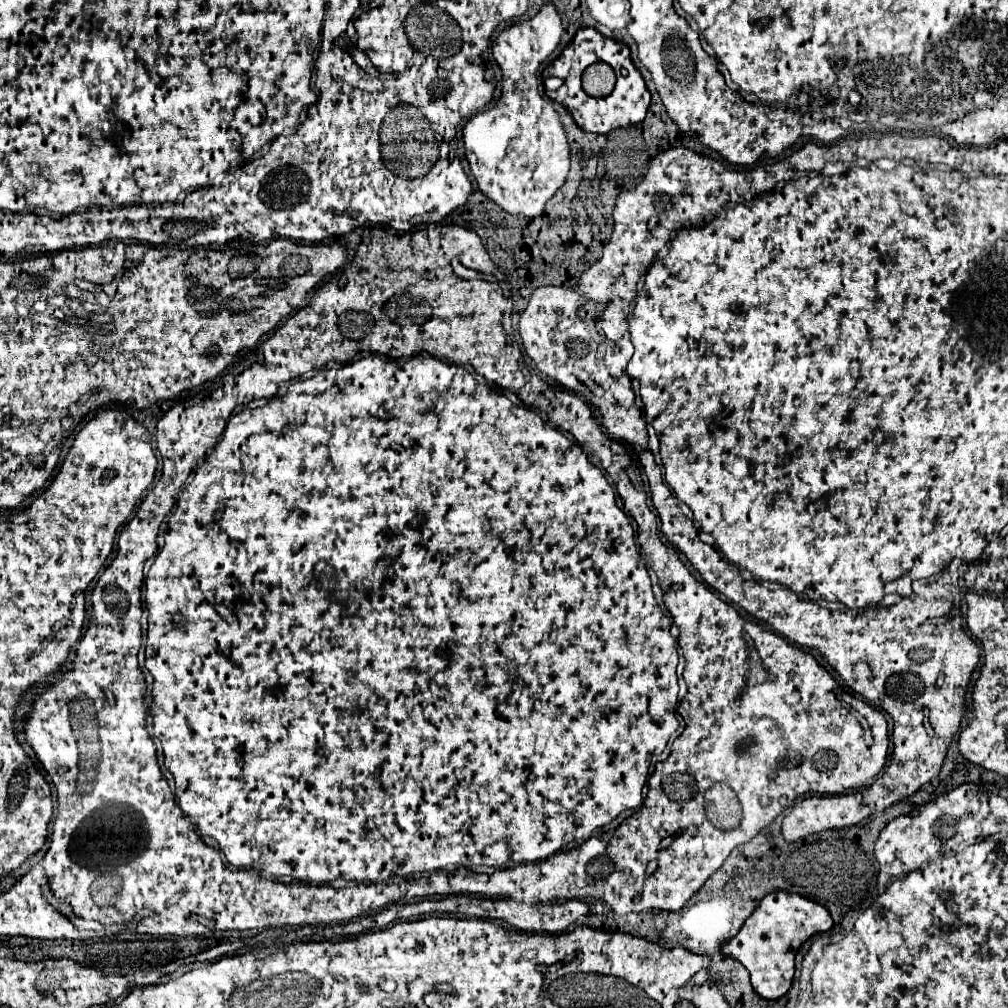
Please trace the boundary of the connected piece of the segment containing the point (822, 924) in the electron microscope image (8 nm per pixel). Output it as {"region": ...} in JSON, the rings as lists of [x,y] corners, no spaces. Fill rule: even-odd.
{"region":[[[773,891],[761,899],[755,911],[747,917],[741,931],[723,945],[723,953],[737,959],[751,975],[753,989],[765,999],[783,997],[793,981],[795,955],[799,947],[815,933],[829,931],[833,927],[831,915],[825,905],[815,903],[799,893]]]}

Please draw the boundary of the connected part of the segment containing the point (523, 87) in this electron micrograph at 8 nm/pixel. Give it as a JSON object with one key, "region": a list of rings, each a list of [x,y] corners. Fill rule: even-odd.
{"region":[[[545,3],[535,17],[503,29],[493,43],[493,57],[503,71],[501,99],[493,109],[481,111],[471,117],[463,129],[465,155],[479,189],[507,213],[517,213],[525,217],[541,215],[545,203],[559,191],[569,173],[569,143],[565,127],[559,119],[559,113],[553,109],[553,103],[543,99],[537,91],[537,69],[559,45],[561,33],[561,17],[553,3]]]}

